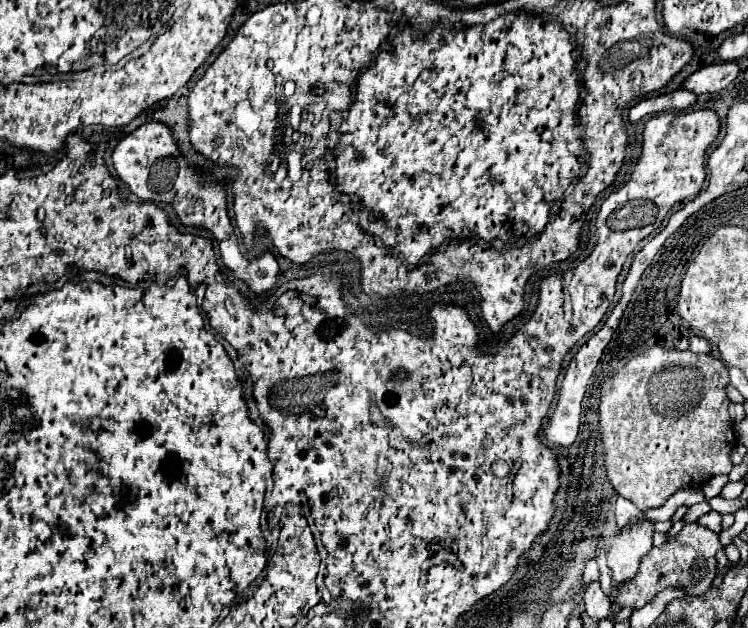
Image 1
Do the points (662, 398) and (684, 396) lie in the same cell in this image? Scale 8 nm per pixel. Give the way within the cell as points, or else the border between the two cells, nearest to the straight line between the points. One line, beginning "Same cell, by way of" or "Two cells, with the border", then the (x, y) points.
Same cell, by way of (673, 398)

